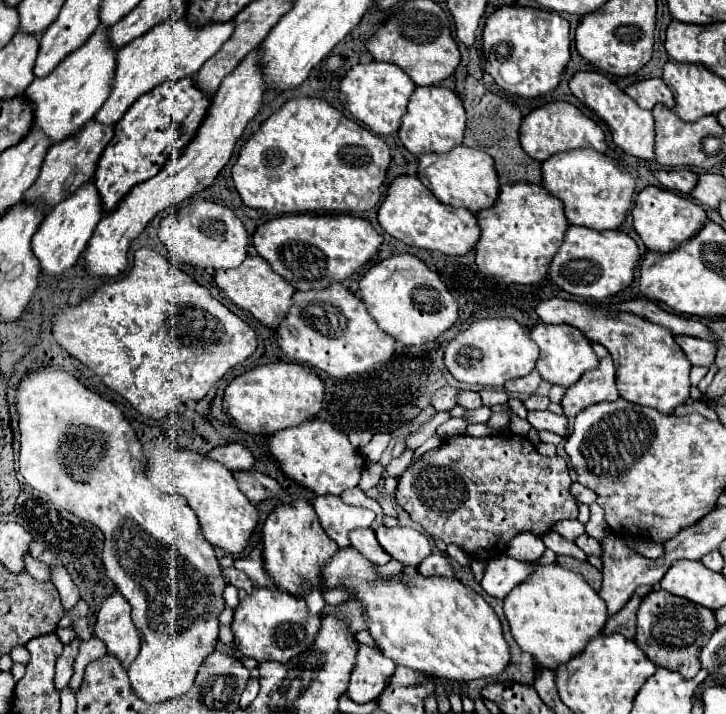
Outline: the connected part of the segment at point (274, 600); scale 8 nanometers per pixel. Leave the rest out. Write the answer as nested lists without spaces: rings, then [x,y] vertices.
[[[255,587],[251,595],[239,593],[239,605],[235,609],[235,617],[231,623],[233,643],[245,655],[263,661],[289,661],[297,653],[303,653],[313,645],[313,637],[321,625],[319,617],[313,617],[303,599],[297,599],[279,589]]]

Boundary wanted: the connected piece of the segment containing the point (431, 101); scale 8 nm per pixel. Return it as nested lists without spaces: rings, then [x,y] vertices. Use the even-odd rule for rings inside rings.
[[[417,87],[411,95],[407,113],[403,117],[399,139],[405,149],[413,155],[423,153],[449,153],[453,147],[463,143],[465,131],[465,109],[461,99],[443,87]]]

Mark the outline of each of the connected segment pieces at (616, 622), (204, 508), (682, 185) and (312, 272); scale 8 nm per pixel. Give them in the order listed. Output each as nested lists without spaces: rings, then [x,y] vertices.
[[[637,595],[631,597],[631,601],[617,613],[611,615],[607,619],[607,625],[603,629],[605,635],[613,635],[613,633],[621,633],[627,639],[635,637],[635,617],[637,617],[637,607],[639,607],[641,599]]]
[[[157,447],[147,459],[147,477],[159,491],[179,495],[187,501],[199,519],[201,535],[213,547],[219,547],[233,557],[239,557],[243,553],[257,527],[259,513],[255,505],[239,491],[233,473],[225,465],[193,451]]]
[[[653,169],[653,175],[665,189],[677,193],[691,193],[697,183],[697,173],[689,169]]]
[[[285,215],[275,217],[253,235],[257,253],[297,291],[319,291],[349,279],[381,247],[383,237],[367,219],[353,215]]]

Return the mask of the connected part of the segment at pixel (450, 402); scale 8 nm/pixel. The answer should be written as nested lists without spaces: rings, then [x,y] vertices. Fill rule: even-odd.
[[[441,387],[433,397],[431,397],[431,405],[437,411],[449,411],[455,407],[455,399],[457,399],[457,389],[453,387]]]

